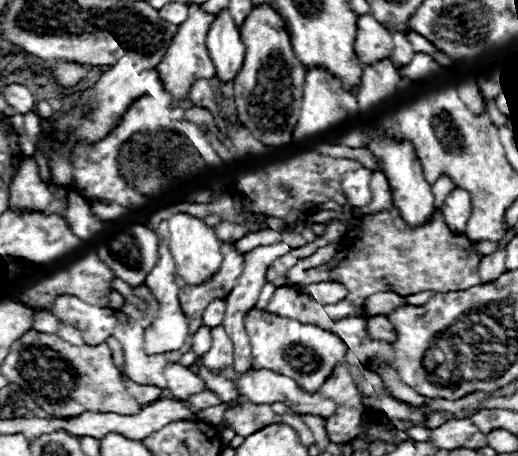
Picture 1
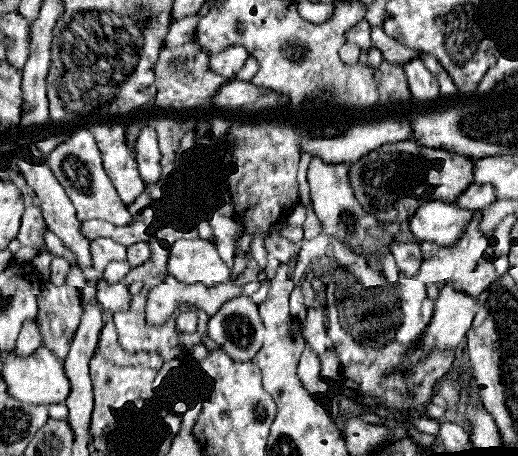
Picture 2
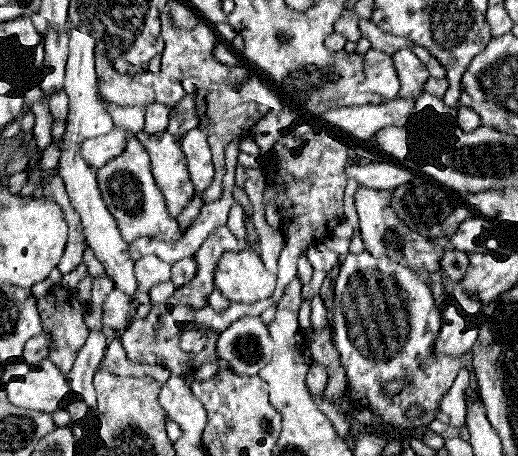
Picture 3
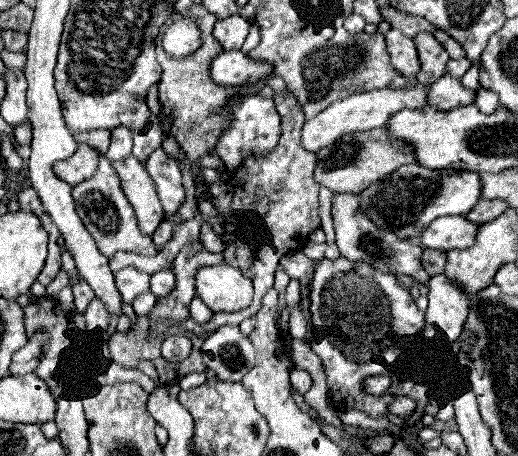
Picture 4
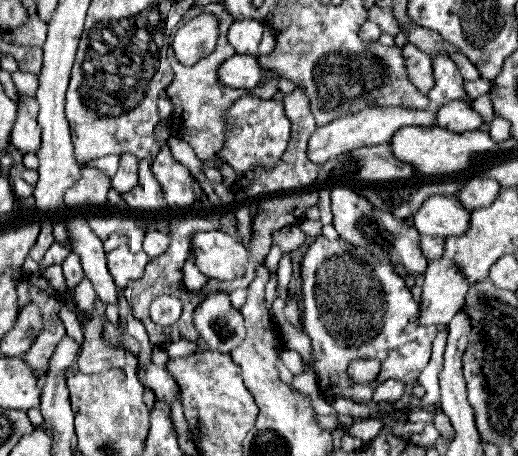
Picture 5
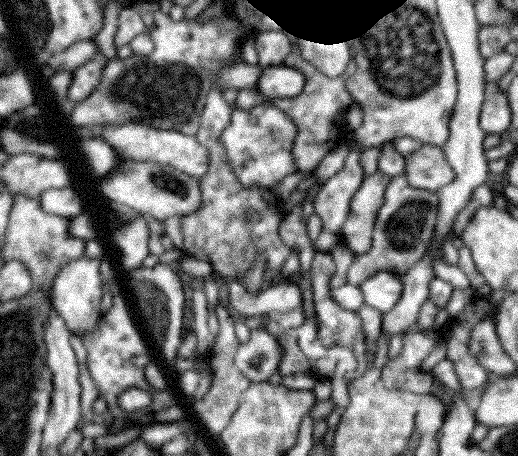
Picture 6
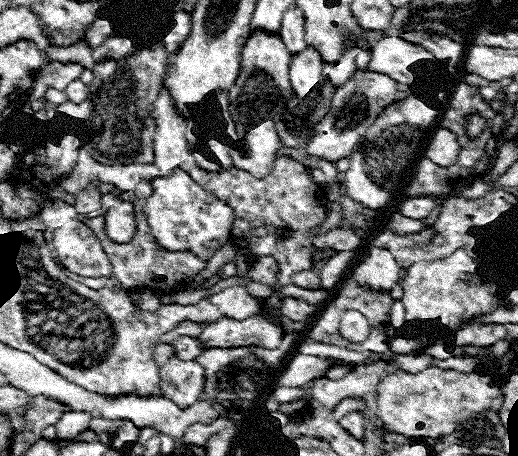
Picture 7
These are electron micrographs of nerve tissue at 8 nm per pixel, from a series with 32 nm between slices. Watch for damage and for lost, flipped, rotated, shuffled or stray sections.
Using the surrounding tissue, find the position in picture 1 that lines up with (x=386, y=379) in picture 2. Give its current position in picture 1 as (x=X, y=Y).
(x=82, y=156)

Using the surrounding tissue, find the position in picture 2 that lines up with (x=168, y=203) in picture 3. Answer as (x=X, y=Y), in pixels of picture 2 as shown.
(x=120, y=196)

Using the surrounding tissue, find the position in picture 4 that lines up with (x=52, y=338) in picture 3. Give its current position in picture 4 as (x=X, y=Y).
(x=38, y=350)

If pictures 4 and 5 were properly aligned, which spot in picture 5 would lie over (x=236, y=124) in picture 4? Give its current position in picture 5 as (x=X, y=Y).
(x=245, y=127)

